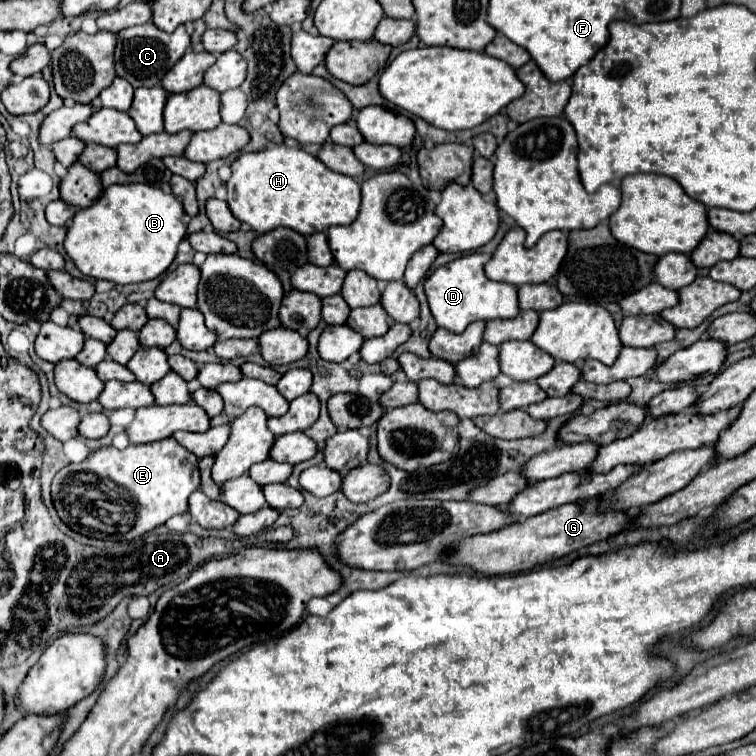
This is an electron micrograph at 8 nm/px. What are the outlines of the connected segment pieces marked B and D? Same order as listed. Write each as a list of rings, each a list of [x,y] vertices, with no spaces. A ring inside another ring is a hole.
[[[149,184],[109,186],[95,204],[73,216],[65,238],[65,252],[93,280],[111,280],[115,284],[153,280],[169,268],[179,242],[187,234],[183,216],[183,200],[173,192]]]
[[[471,252],[441,268],[437,268],[425,282],[425,294],[435,322],[451,332],[463,332],[475,320],[513,318],[519,314],[517,286],[507,282],[495,282],[485,276],[483,266],[491,260],[491,254]]]

